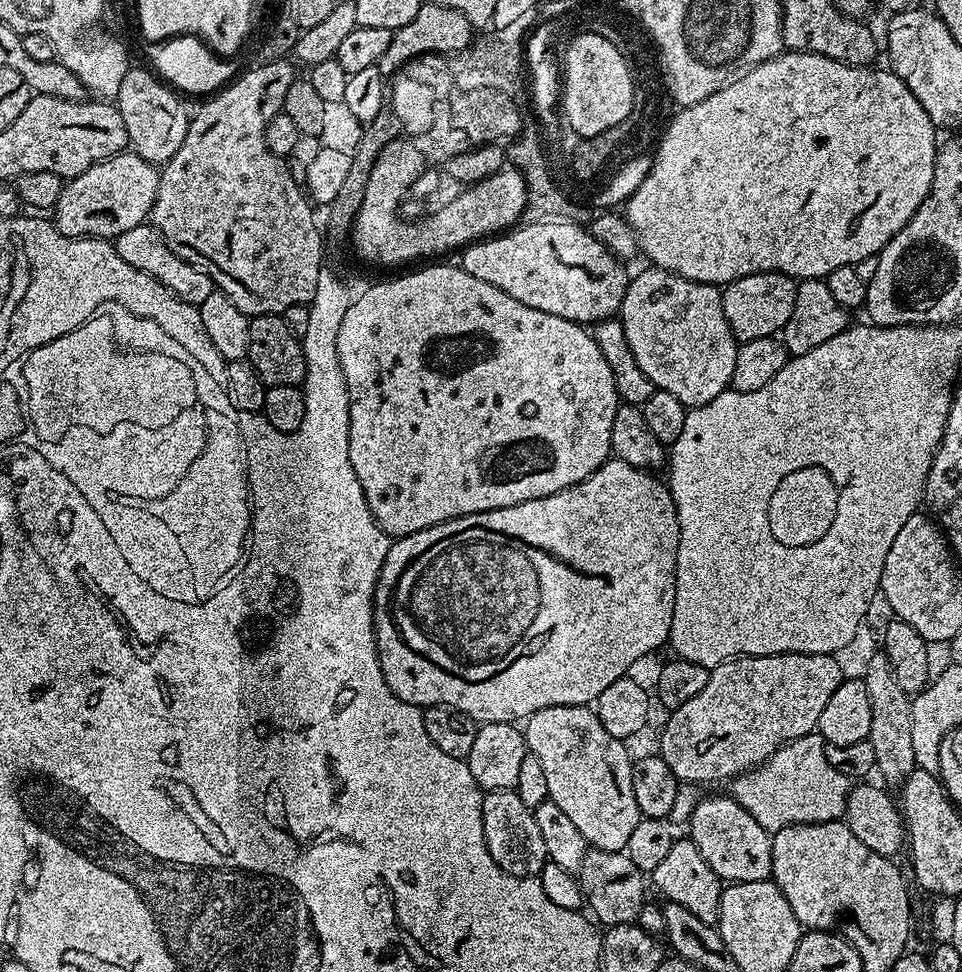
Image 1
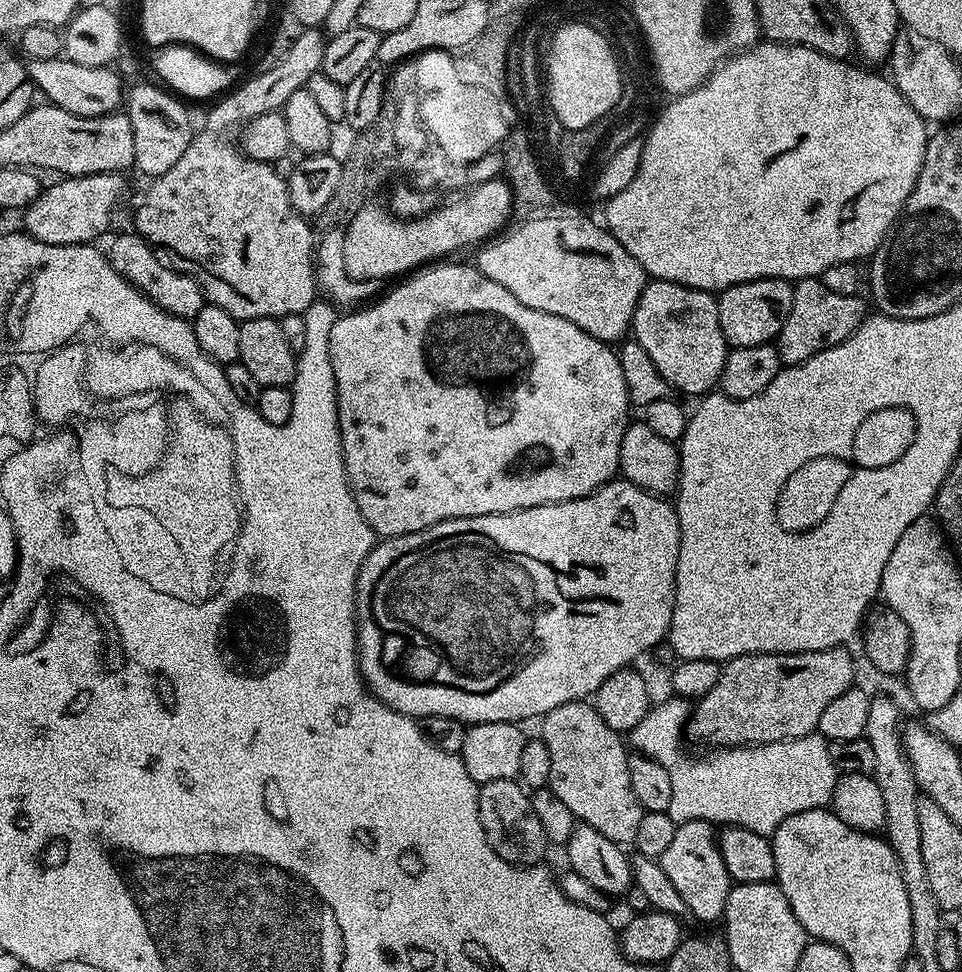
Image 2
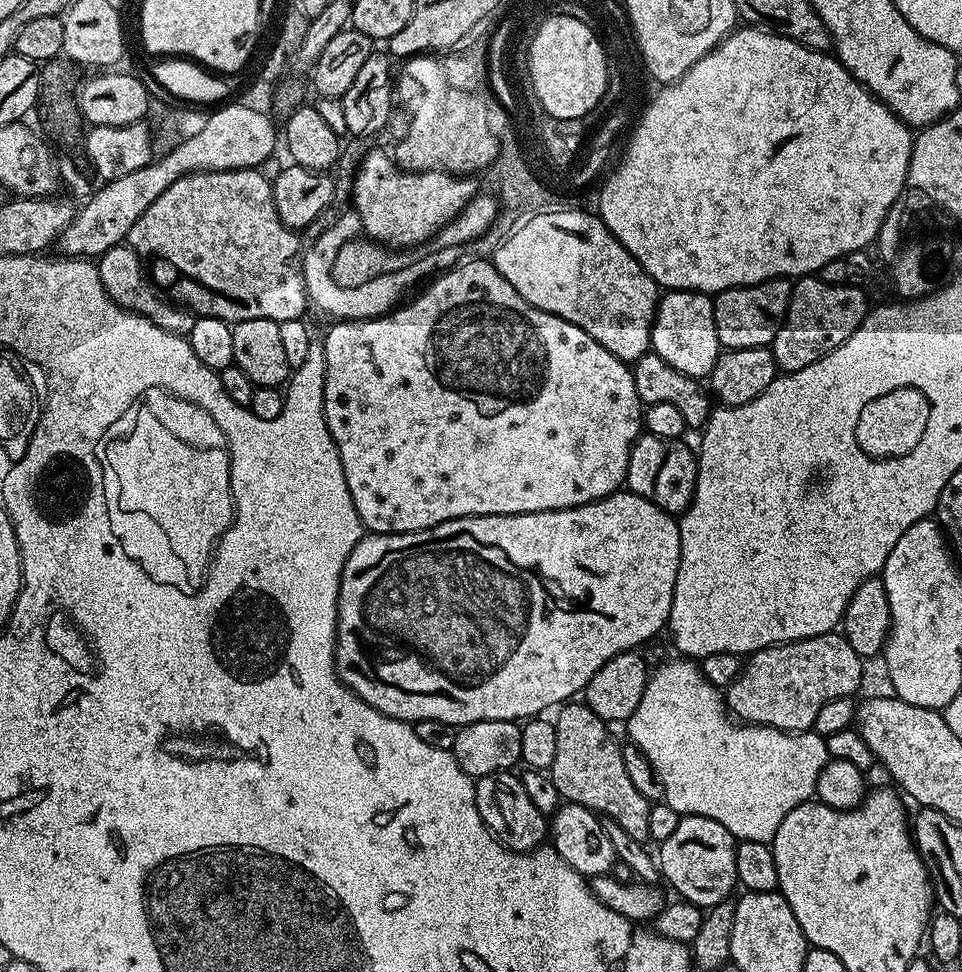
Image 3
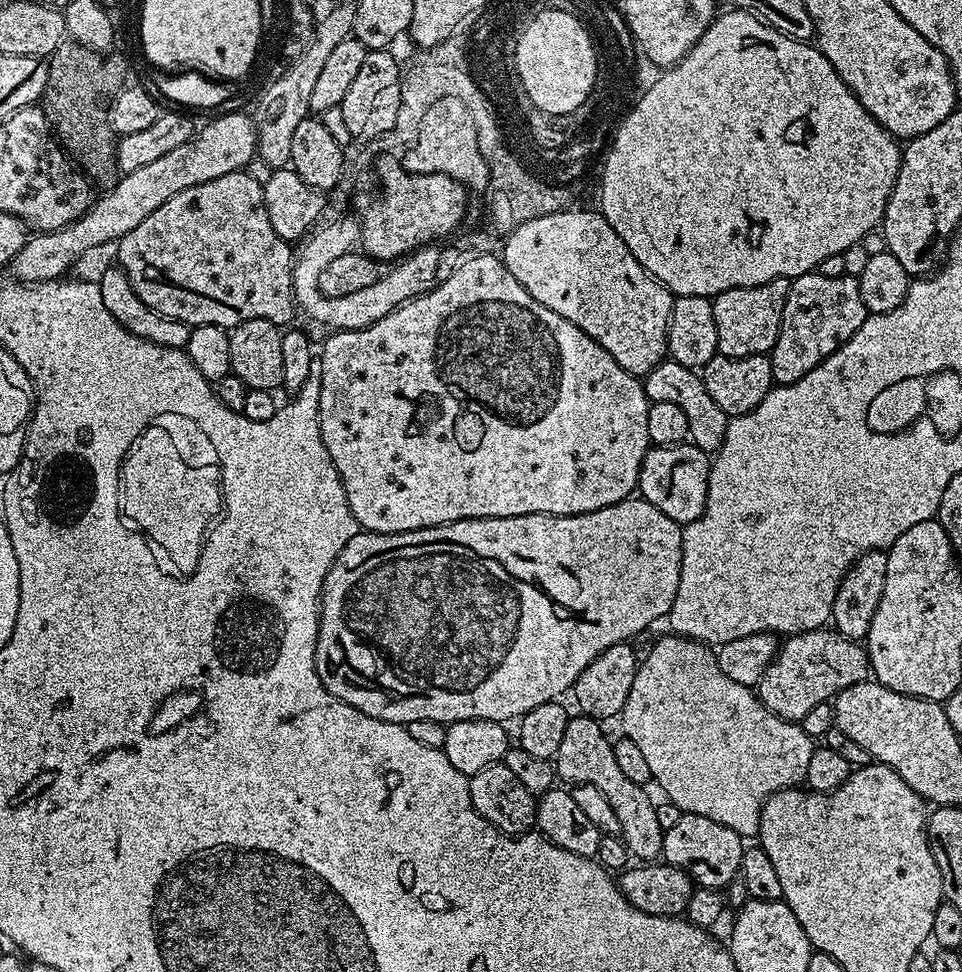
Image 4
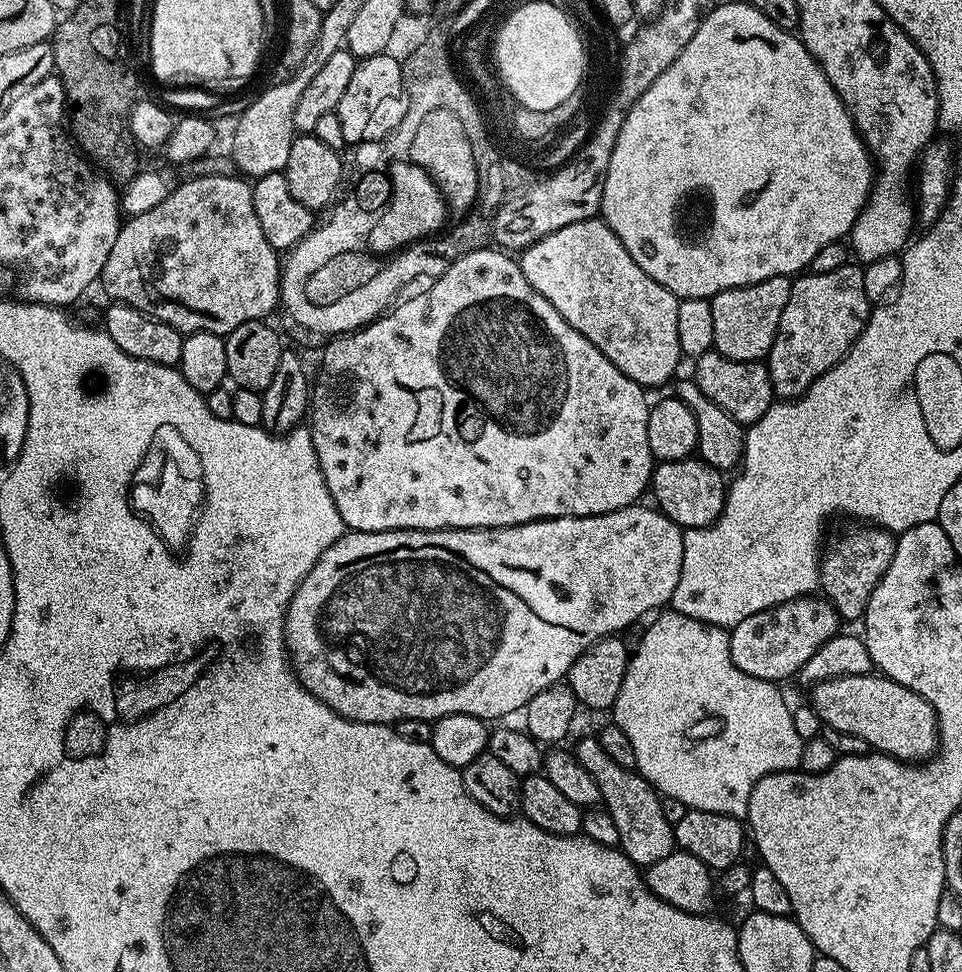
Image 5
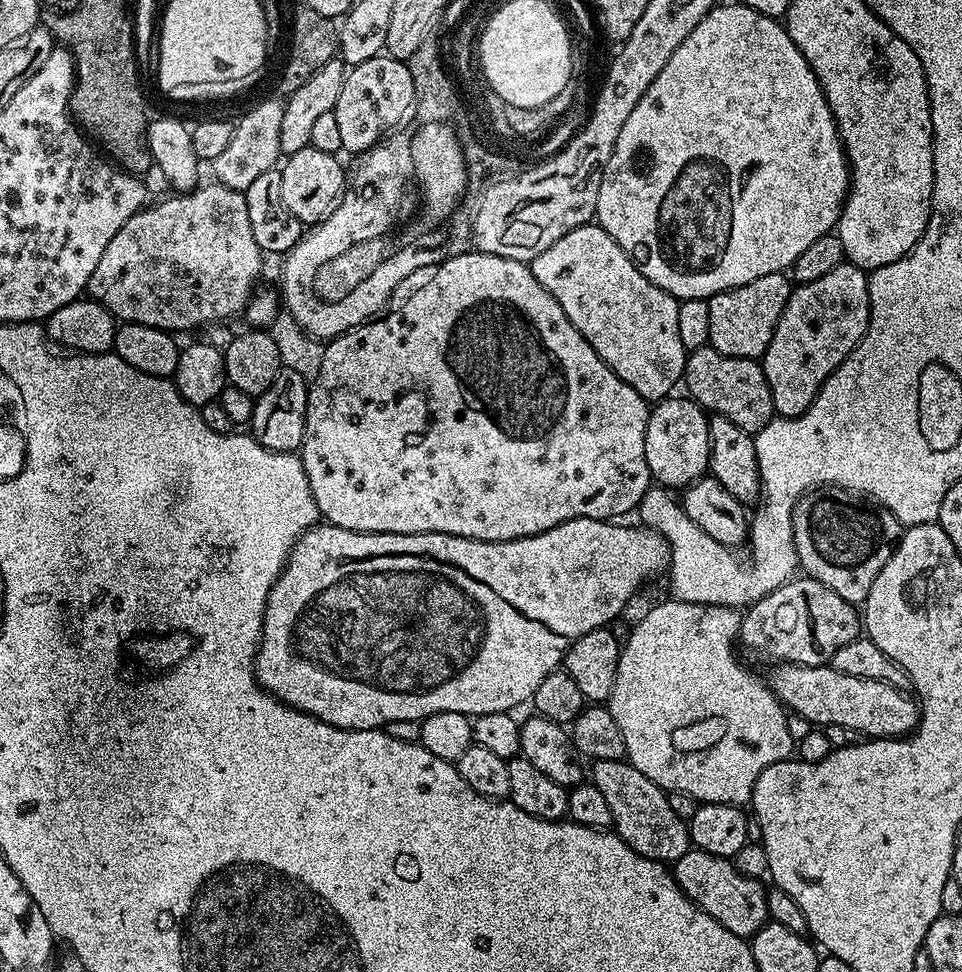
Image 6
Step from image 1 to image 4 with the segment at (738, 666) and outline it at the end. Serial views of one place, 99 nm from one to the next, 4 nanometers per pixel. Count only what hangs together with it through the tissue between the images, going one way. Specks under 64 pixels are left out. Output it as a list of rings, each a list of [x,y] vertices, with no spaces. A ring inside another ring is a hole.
[[[825,626],[809,632],[797,632],[789,635],[788,640],[779,645],[775,658],[766,666],[758,685],[758,695],[764,708],[778,714],[784,720],[802,722],[814,706],[829,703],[842,690],[869,679],[870,665],[868,653],[863,643],[846,638],[840,632]]]

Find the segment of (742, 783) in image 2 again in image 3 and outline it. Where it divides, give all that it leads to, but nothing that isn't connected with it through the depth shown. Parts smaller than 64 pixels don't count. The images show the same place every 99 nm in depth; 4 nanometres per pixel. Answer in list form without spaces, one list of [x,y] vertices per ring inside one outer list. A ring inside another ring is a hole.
[[[673,659],[671,662],[661,665],[658,670],[649,675],[646,694],[642,694],[642,702],[638,702],[638,710],[634,710],[632,717],[627,720],[626,728],[628,728],[627,739],[636,744],[638,750],[642,750],[642,754],[646,754],[650,766],[654,766],[662,786],[666,789],[667,799],[672,802],[680,800],[678,808],[683,815],[712,816],[714,822],[722,822],[722,826],[726,826],[726,830],[730,830],[730,834],[735,836],[737,841],[749,840],[750,842],[762,842],[771,845],[774,834],[778,834],[778,826],[782,826],[782,818],[786,818],[786,814],[790,814],[790,810],[794,810],[800,804],[809,803],[815,797],[818,774],[822,774],[822,766],[826,766],[830,759],[827,739],[818,735],[814,730],[793,734],[777,728],[767,728],[761,724],[737,722],[726,707],[725,693],[721,689],[715,688],[705,678],[703,671],[697,665],[695,668],[688,660],[675,661]]]

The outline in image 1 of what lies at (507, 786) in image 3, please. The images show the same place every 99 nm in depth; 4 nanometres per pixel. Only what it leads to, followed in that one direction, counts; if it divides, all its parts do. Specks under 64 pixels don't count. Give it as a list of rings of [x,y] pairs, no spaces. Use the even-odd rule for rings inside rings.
[[[511,788],[484,792],[482,830],[490,858],[494,858],[494,862],[498,862],[506,874],[539,877],[540,871],[549,863],[546,846],[542,843],[542,833],[538,831],[535,811],[526,806],[518,792]]]

